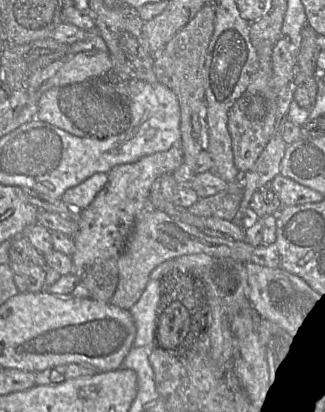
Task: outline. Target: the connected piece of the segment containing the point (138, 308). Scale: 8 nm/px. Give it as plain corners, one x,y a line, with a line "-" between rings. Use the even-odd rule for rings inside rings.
150,279
140,299
129,310
136,325
133,347
154,347
159,302
160,281

